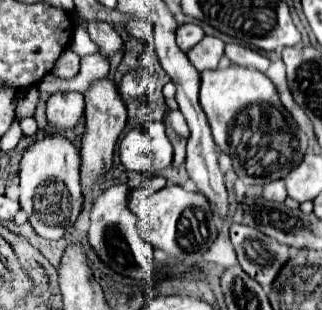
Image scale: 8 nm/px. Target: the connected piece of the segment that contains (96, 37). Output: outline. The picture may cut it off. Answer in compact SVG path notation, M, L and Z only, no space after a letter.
M90 20L88 22L88 34L100 46L100 54L102 56L110 56L110 54L114 54L116 50L122 48L120 34L108 22Z

